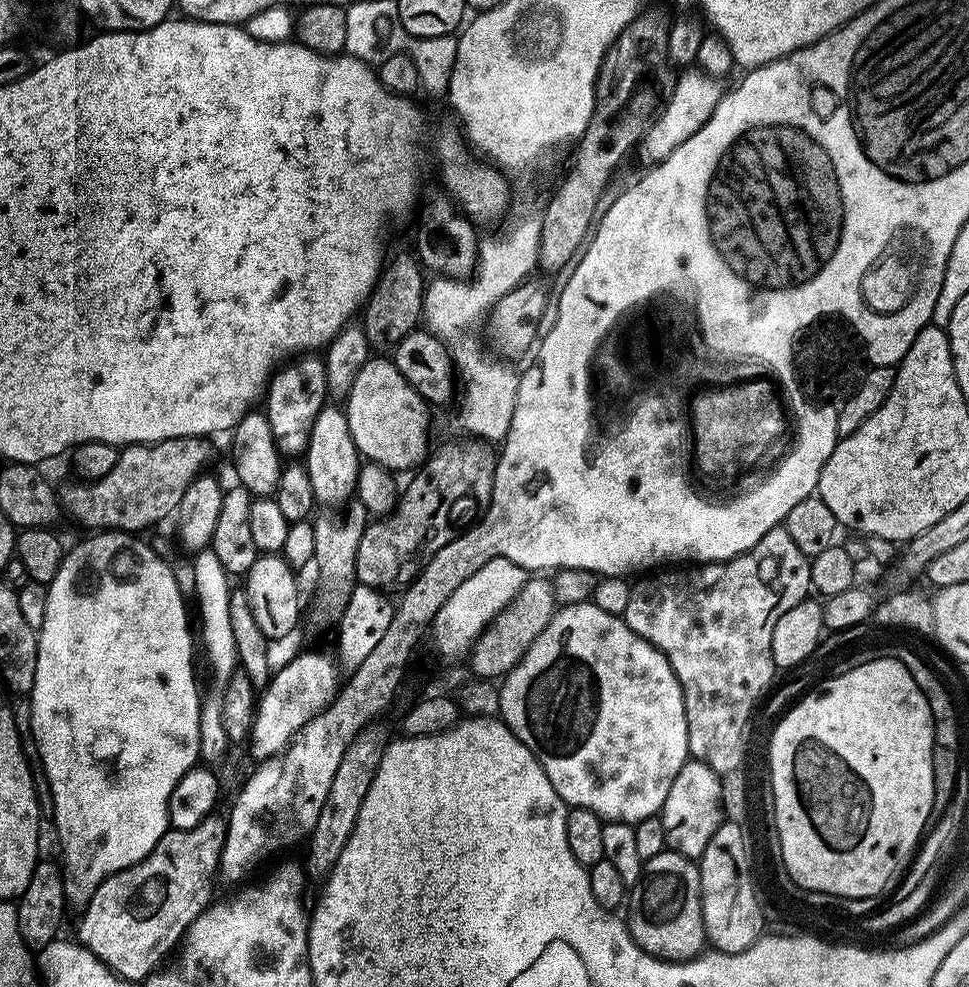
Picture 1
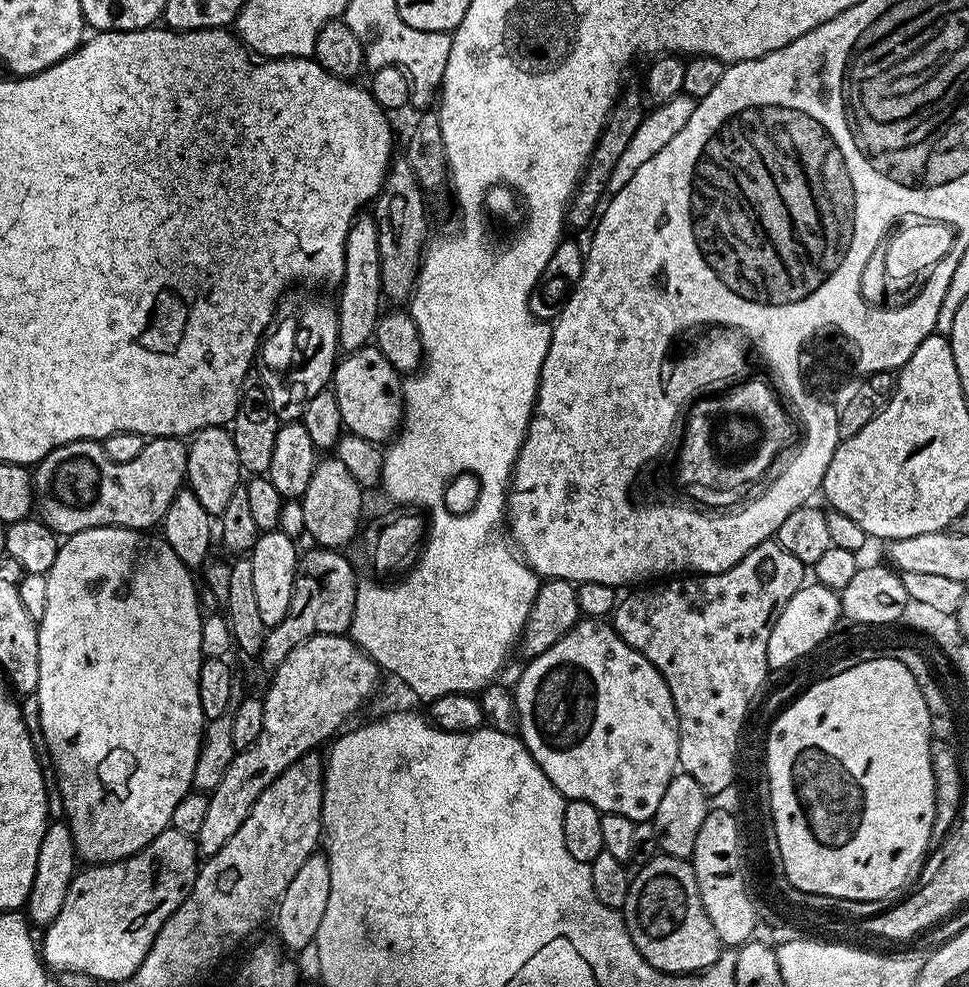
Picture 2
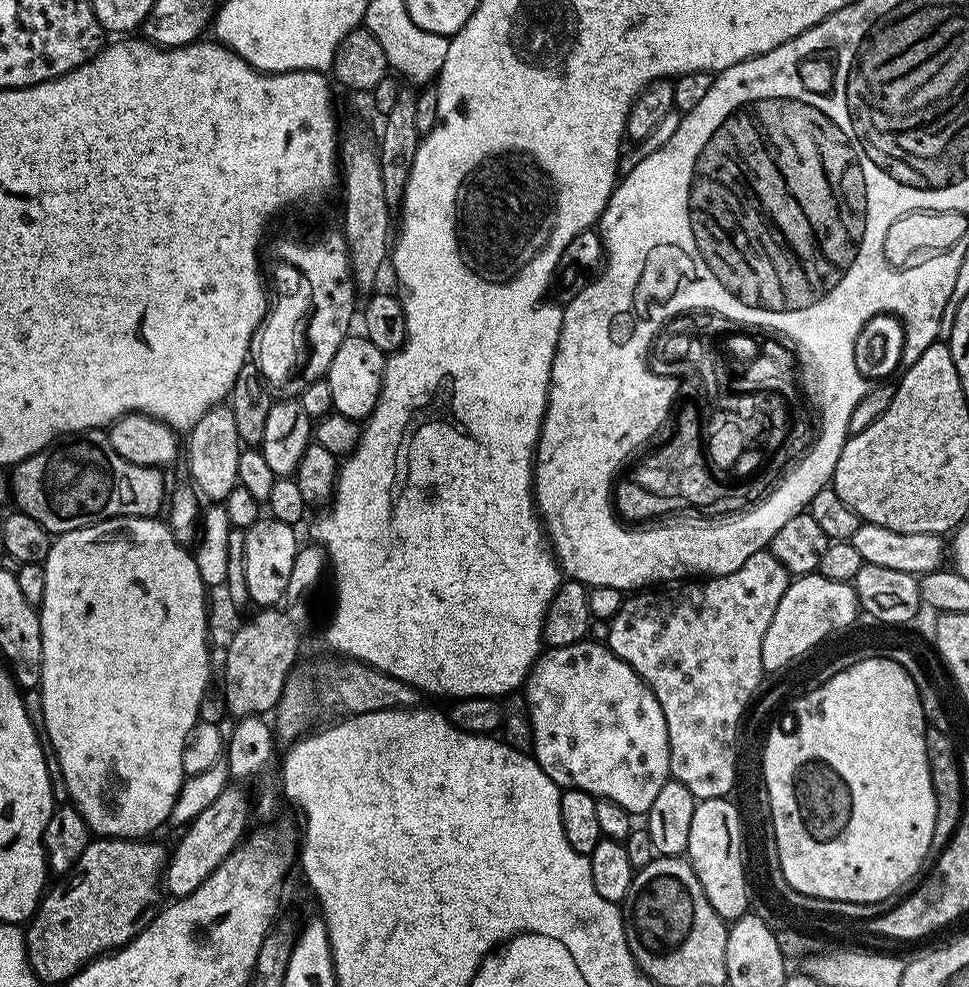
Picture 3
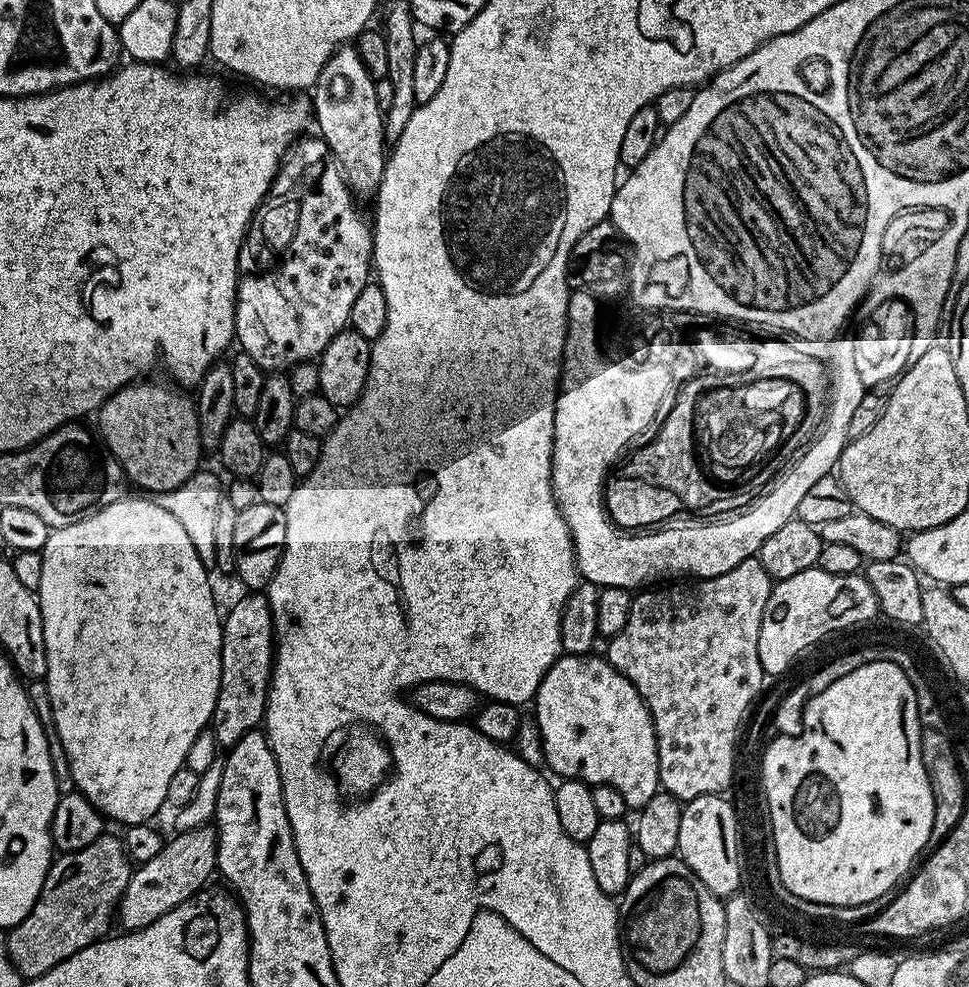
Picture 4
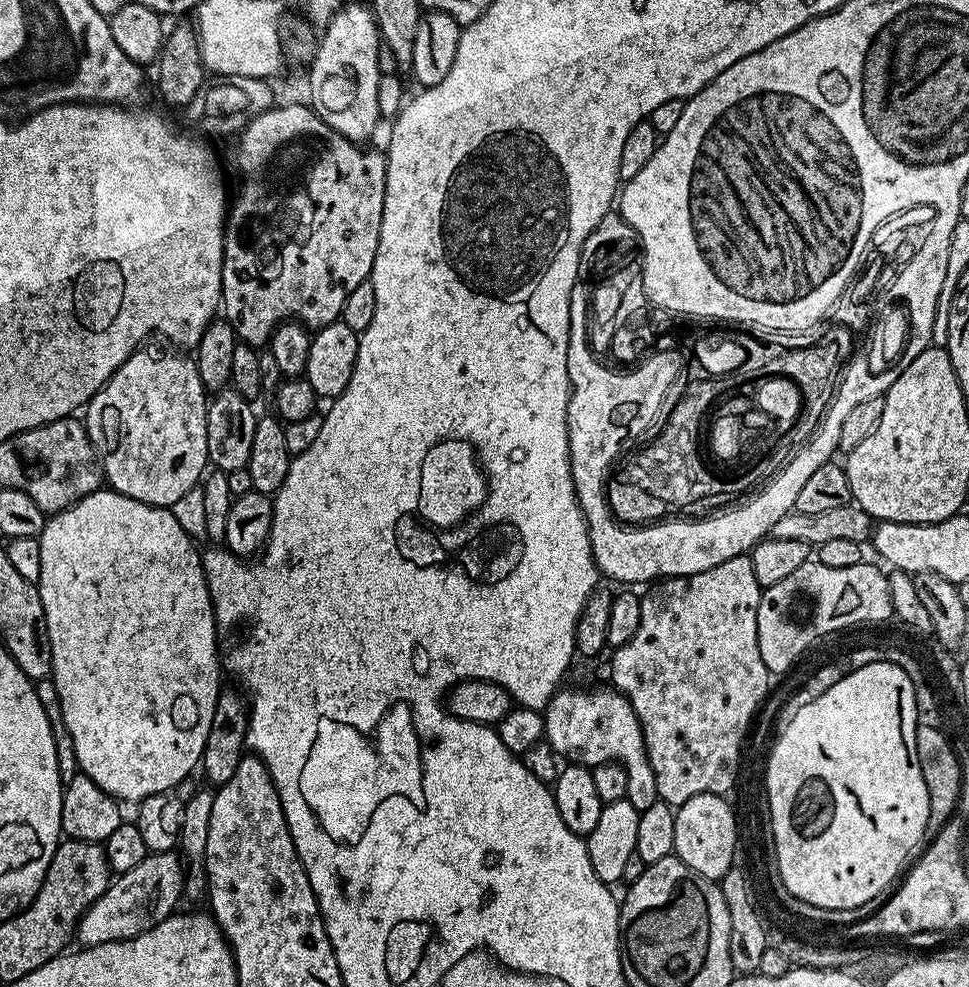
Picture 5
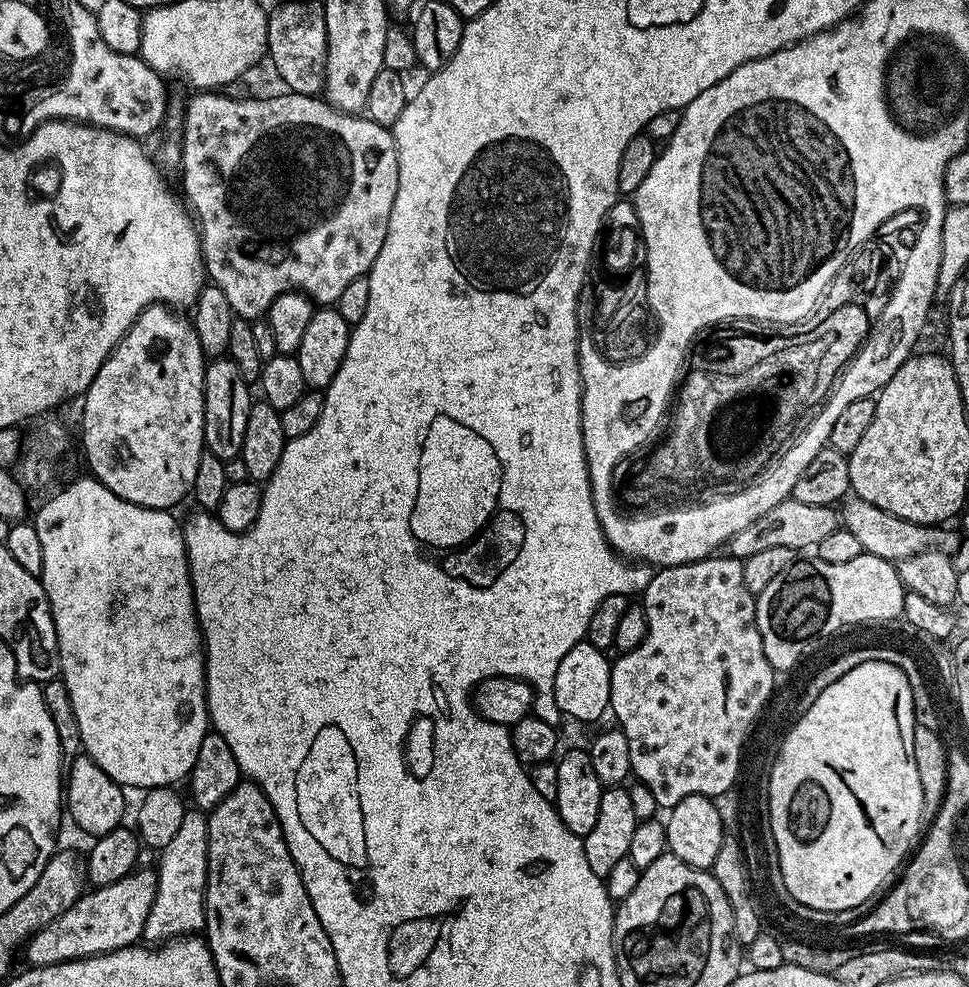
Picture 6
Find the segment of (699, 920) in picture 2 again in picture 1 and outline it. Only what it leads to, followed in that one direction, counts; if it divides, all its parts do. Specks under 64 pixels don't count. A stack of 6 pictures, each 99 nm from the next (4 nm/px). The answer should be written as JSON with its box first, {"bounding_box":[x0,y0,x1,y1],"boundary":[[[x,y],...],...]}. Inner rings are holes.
{"bounding_box":[626,850,706,960],"boundary":[[[666,850],[658,858],[644,861],[640,881],[626,896],[628,933],[644,952],[660,960],[694,960],[706,948],[704,915],[700,901],[700,869],[689,857]]]}

